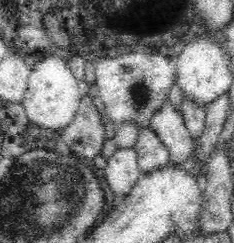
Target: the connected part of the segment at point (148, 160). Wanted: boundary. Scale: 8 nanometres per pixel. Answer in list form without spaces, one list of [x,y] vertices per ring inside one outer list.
[[[150,127],[140,129],[135,147],[142,173],[164,168],[164,163],[168,163],[171,159],[170,150],[166,148],[160,137]]]

